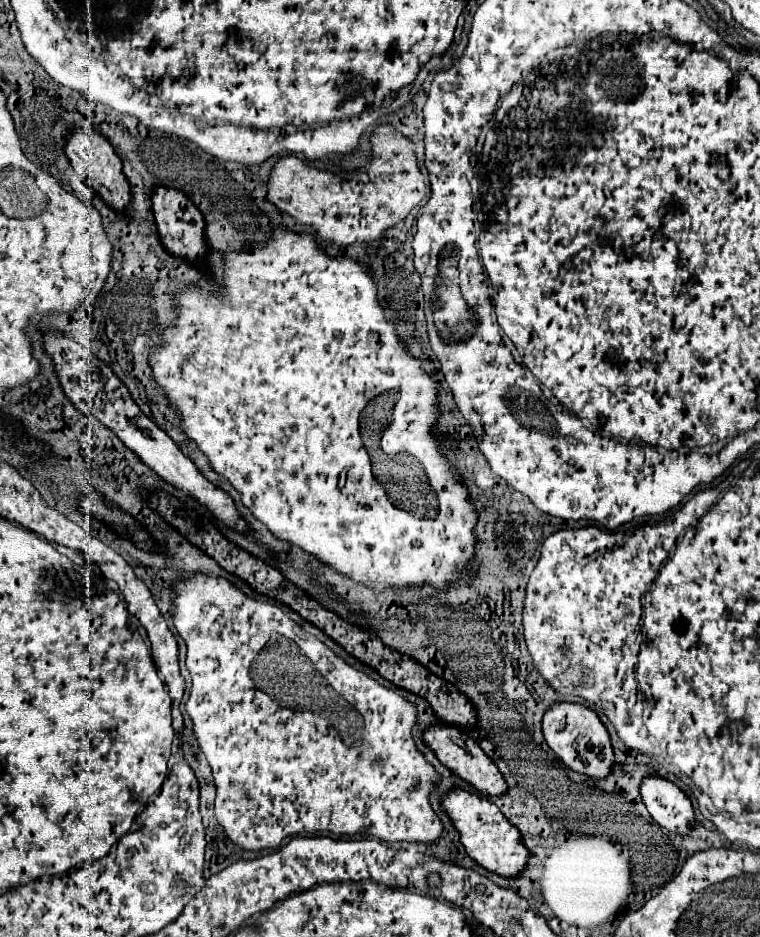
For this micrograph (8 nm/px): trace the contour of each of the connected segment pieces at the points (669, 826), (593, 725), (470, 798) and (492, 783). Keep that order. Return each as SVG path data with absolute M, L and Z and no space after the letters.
M649 777L649 779L643 779L641 797L651 817L663 829L677 835L691 833L695 825L693 805L677 785L661 777Z
M575 703L553 705L543 717L543 735L547 745L555 751L555 755L575 773L595 777L595 779L607 779L611 775L615 765L611 737L593 709Z
M455 789L447 797L443 797L443 807L453 819L453 825L461 835L461 843L465 845L465 851L473 861L477 861L487 871L493 871L507 879L515 879L525 871L533 853L521 843L519 829L511 825L509 819L491 801L481 795Z
M435 725L435 727L427 729L425 735L423 735L425 743L437 753L439 761L441 761L445 767L449 767L451 771L455 771L463 781L467 781L469 785L473 785L479 793L483 793L483 795L487 795L487 797L505 795L505 793L507 793L507 783L505 783L501 771L495 767L495 763L483 753L483 749L481 749L473 739L469 739L469 737L465 737L465 745L459 747L459 745L453 741L455 737L465 737L465 735L463 735L457 727L449 727L449 725L443 725L443 727L441 727L441 725Z

